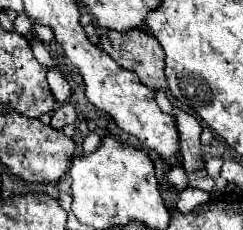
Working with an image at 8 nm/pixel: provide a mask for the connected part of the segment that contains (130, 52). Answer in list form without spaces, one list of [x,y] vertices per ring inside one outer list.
[[[108,30],[100,36],[98,48],[126,70],[132,70],[136,76],[144,76],[144,86],[166,90],[164,50],[150,34],[140,30],[132,30],[128,34]]]

